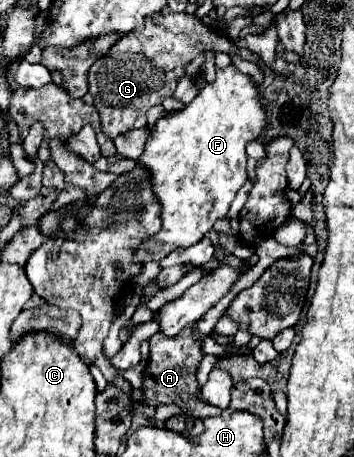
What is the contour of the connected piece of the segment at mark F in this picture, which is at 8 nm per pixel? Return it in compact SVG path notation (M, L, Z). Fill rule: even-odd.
M230 63L224 69L216 69L216 79L206 81L204 73L196 75L198 95L180 111L168 111L164 117L156 121L152 137L146 143L140 165L150 169L152 173L152 189L156 189L156 197L162 203L162 229L156 237L144 241L140 251L136 253L136 261L160 261L176 247L196 245L218 219L226 217L232 199L238 189L248 181L246 173L246 145L256 141L266 127L266 111L262 105L262 91L258 89L252 75L246 75Z

